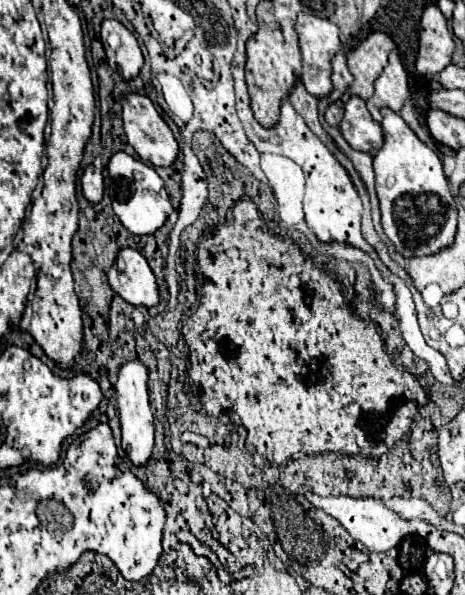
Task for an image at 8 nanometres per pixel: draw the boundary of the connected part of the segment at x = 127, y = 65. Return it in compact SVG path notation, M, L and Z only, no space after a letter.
M104 20L100 36L110 68L114 68L124 80L136 78L144 66L144 58L134 34L118 20Z

